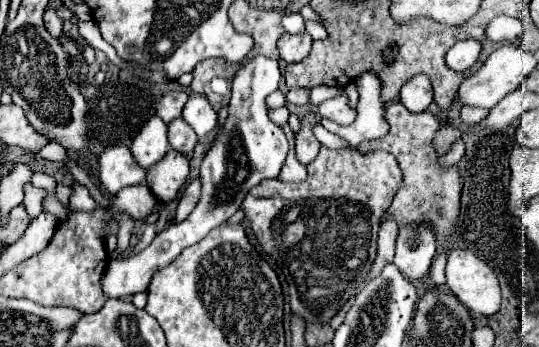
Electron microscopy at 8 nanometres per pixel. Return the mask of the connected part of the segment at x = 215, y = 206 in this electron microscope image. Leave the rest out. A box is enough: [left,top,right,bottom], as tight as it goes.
[100,55,288,299]

